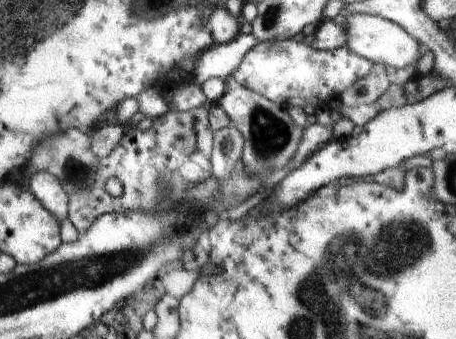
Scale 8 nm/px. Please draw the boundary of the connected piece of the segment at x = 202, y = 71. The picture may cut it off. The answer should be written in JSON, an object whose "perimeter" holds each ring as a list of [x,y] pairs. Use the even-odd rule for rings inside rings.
{"perimeter":[[[240,33],[227,44],[214,44],[196,59],[195,68],[192,71],[193,82],[202,88],[203,83],[210,78],[230,81],[246,52],[257,43],[252,33]]]}

